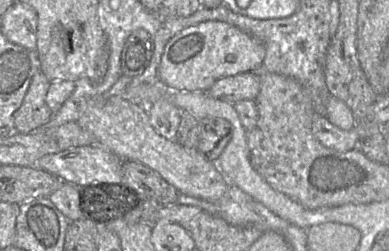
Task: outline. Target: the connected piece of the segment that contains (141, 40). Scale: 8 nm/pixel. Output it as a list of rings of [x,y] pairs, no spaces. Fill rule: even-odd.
[[[143,29],[133,31],[126,39],[121,52],[122,74],[128,77],[141,75],[153,54],[153,38]]]

